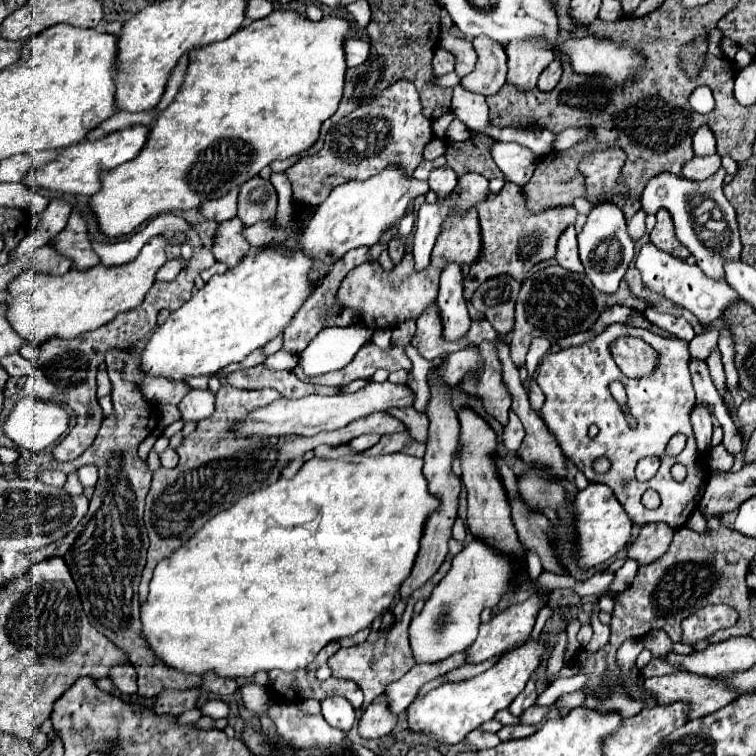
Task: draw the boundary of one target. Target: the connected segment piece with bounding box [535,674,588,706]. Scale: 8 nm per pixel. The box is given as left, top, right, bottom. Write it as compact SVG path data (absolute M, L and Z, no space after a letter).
M578 674L569 678L558 678L540 694L541 696L538 696L535 705L548 706L553 704L561 695L580 689L587 681L587 678L586 674Z

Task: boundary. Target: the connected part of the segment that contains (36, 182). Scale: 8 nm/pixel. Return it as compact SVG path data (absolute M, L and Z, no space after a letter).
M129 126L125 130L117 130L113 134L107 134L105 138L99 138L99 140L81 140L75 146L61 150L61 154L55 160L47 162L43 166L33 166L27 172L27 176L23 178L23 184L31 190L43 188L43 190L57 192L57 194L91 196L101 188L99 172L133 160L141 152L143 144L147 142L147 134L149 134L147 126Z

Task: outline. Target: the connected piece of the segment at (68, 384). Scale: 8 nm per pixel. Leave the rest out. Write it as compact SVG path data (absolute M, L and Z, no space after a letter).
M201 246L199 248L199 256L193 256L189 262L187 270L181 270L181 274L173 280L173 282L155 282L151 286L151 292L147 292L143 304L139 304L139 308L133 308L131 312L123 312L119 316L115 316L115 320L111 320L111 324L103 324L103 328L85 332L83 336L75 338L75 340L49 340L41 346L39 352L39 360L35 364L35 368L55 386L51 390L41 388L39 392L35 392L37 398L49 400L49 402L57 402L57 404L65 404L69 406L75 414L77 414L77 424L73 428L73 432L69 432L59 446L55 446L53 450L53 458L57 462L69 462L79 458L95 440L97 432L99 432L99 424L103 422L105 414L97 402L97 382L95 382L95 372L97 366L105 360L105 352L111 348L129 348L135 346L143 336L149 334L149 328L155 328L157 322L157 314L161 308L167 310L177 310L181 308L189 298L191 298L191 290L193 290L193 280L209 266L215 264L213 254L209 252L209 248Z

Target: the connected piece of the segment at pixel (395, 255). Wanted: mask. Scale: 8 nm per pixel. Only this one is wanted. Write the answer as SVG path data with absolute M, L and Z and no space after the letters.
M393 238L393 240L389 242L387 252L389 252L391 260L393 260L395 264L399 264L399 260L401 260L401 258L403 258L403 254L405 254L405 242L403 242L401 238Z

